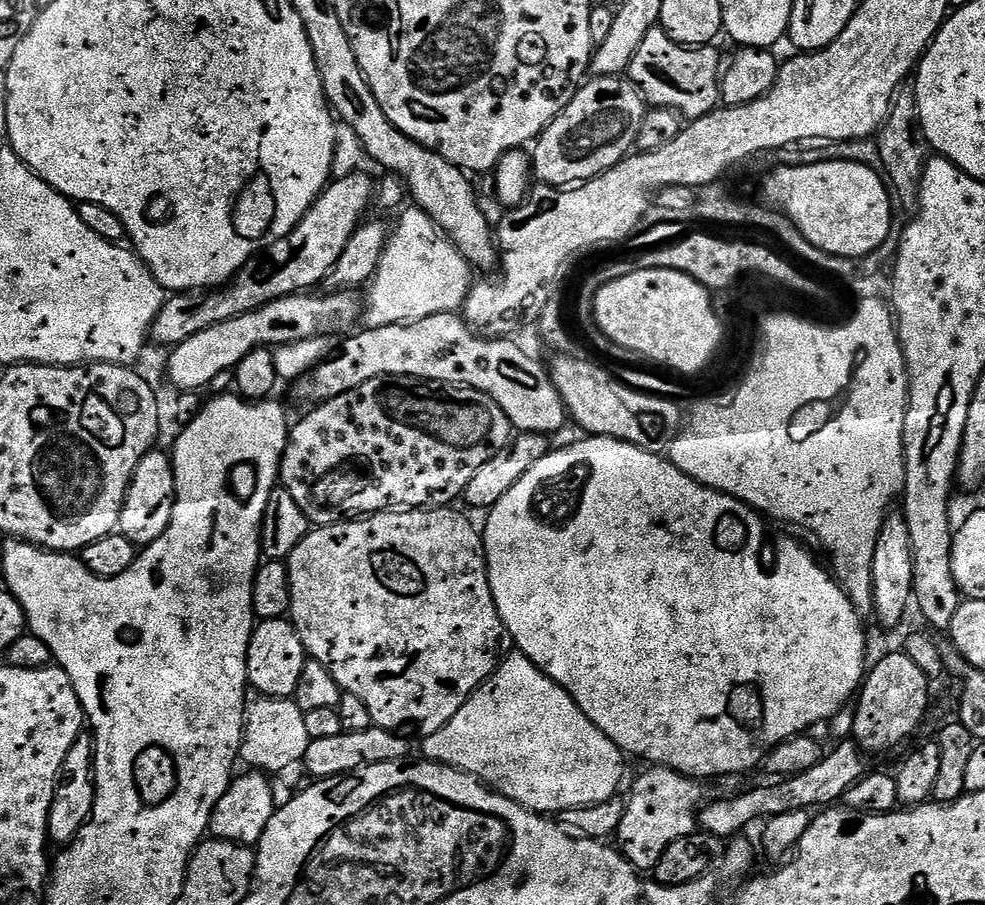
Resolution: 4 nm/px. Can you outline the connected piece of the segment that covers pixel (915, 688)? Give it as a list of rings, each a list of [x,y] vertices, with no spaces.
[[[902,650],[886,655],[869,669],[858,693],[852,732],[865,753],[884,752],[908,740],[920,728],[930,702],[930,679],[920,666]]]

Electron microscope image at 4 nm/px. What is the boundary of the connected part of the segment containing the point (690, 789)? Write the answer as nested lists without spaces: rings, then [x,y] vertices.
[[[652,766],[649,769],[645,776],[637,778],[636,785],[632,788],[632,797],[627,797],[624,817],[615,834],[615,839],[620,840],[619,852],[637,870],[652,870],[672,843],[691,837],[692,831],[697,831],[696,811],[703,801],[699,781],[683,776],[672,768]]]

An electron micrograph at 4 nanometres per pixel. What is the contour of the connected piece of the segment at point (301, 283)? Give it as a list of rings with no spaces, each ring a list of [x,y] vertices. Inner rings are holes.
[[[364,170],[337,175],[310,206],[302,222],[298,222],[298,226],[286,234],[286,238],[267,249],[263,258],[249,260],[248,265],[227,284],[215,290],[169,295],[152,323],[151,339],[175,346],[210,326],[218,326],[218,322],[250,314],[271,300],[295,296],[297,292],[307,292],[320,286],[316,284],[327,281],[335,272],[338,258],[342,258],[342,250],[346,250],[346,242],[350,242],[352,235],[369,215],[367,212],[371,204],[374,204],[374,180],[372,184]]]

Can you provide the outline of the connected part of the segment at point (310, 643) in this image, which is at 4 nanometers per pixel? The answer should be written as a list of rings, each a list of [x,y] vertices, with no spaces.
[[[445,506],[442,508],[414,508],[411,510],[389,510],[386,512],[378,512],[375,516],[367,518],[357,518],[354,520],[346,520],[338,524],[326,524],[316,526],[309,531],[306,538],[302,538],[302,542],[298,542],[298,546],[294,546],[294,550],[288,556],[286,561],[288,566],[288,577],[290,578],[290,586],[292,587],[292,610],[290,619],[293,625],[296,626],[296,633],[299,634],[300,640],[304,643],[305,653],[311,659],[322,662],[322,666],[326,666],[326,670],[330,670],[330,674],[334,674],[334,678],[338,682],[338,686],[345,693],[354,695],[360,698],[366,704],[366,709],[369,711],[367,719],[371,721],[377,728],[390,728],[400,730],[403,724],[421,724],[424,727],[425,733],[437,732],[442,730],[442,726],[446,726],[446,722],[450,722],[450,718],[454,718],[454,714],[458,714],[458,710],[468,701],[469,696],[488,679],[496,670],[498,657],[500,652],[500,636],[502,637],[502,625],[500,623],[500,615],[496,609],[496,603],[492,597],[490,590],[490,578],[488,577],[488,560],[484,557],[484,541],[481,533],[463,516],[460,512],[452,512],[451,507]]]

